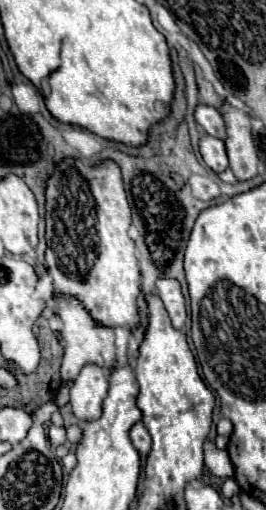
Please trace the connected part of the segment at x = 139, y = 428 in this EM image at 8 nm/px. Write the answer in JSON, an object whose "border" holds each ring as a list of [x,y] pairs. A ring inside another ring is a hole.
{"border":[[[138,421],[134,423],[134,427],[130,429],[130,441],[136,447],[136,451],[140,453],[140,457],[146,457],[150,451],[150,435],[146,431],[146,427]]]}

